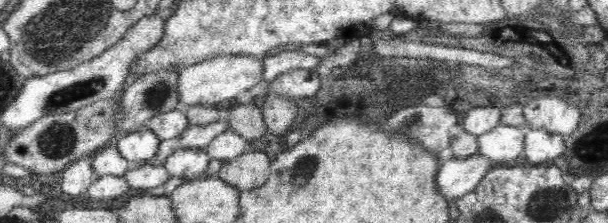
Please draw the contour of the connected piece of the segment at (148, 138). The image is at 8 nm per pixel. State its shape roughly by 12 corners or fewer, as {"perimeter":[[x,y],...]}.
{"perimeter":[[148,128],[119,135],[113,144],[128,162],[154,158],[160,138]]}

